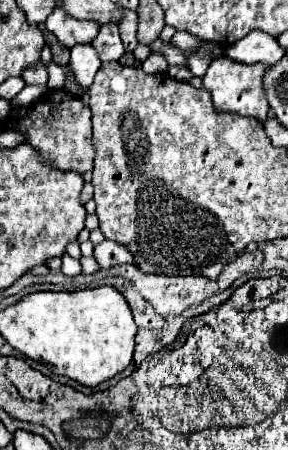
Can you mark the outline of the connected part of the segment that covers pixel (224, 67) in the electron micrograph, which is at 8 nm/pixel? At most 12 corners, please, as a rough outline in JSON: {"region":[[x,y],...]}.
{"region":[[219,56],[203,76],[217,110],[265,122],[263,64]]}

